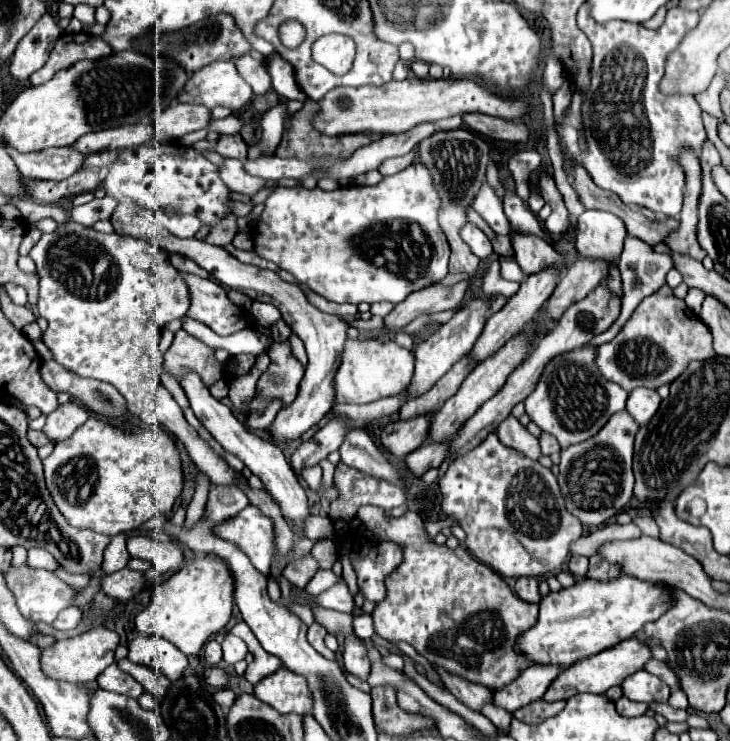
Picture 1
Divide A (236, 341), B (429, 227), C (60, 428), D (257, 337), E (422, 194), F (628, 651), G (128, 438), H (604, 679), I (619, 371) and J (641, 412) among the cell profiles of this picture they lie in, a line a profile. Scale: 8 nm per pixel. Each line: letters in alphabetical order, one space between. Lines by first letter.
A D
B E
C
F H
G
I
J

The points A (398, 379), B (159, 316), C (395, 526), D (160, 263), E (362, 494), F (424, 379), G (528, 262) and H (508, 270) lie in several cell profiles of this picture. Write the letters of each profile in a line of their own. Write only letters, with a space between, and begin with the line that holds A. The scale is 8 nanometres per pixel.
A
B D
C
E
F
G
H

